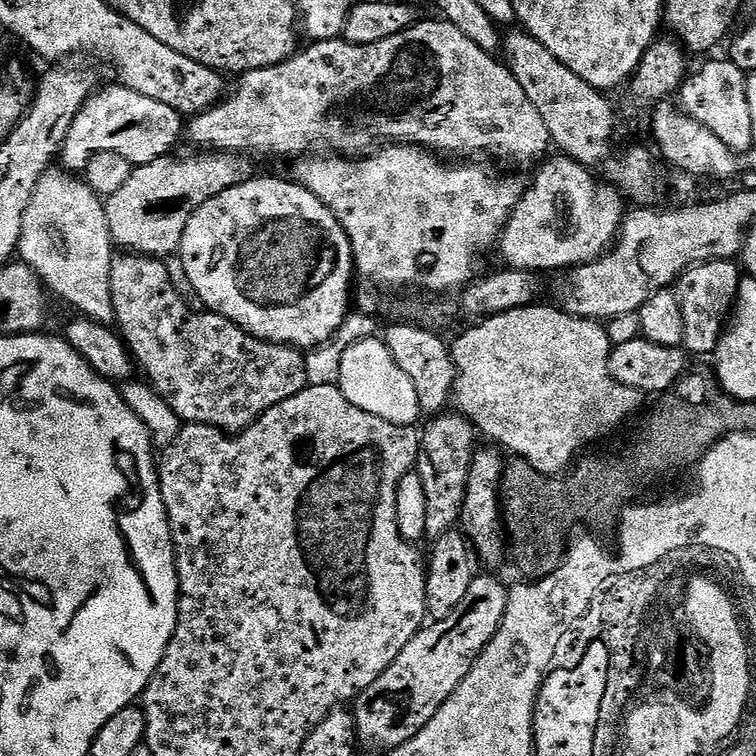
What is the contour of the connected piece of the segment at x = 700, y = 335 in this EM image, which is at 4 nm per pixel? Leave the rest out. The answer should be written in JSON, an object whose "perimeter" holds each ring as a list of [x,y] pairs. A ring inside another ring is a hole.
{"perimeter":[[[711,260],[709,264],[696,264],[674,285],[676,297],[680,299],[684,323],[683,347],[693,357],[711,357],[726,331],[726,321],[735,305],[742,279],[741,269],[737,265],[736,269],[734,265],[732,260]]]}

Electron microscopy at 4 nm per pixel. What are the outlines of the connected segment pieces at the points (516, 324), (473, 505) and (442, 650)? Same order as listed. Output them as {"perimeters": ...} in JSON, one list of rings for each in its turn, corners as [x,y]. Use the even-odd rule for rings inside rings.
{"perimeters":[[[[537,302],[528,305],[527,308],[511,308],[509,312],[503,312],[497,316],[489,316],[473,324],[476,325],[473,328],[466,329],[456,341],[451,341],[450,344],[452,364],[456,367],[455,407],[460,415],[472,421],[473,428],[483,439],[484,436],[488,439],[485,441],[491,442],[504,450],[509,448],[513,457],[530,462],[530,466],[534,466],[534,470],[553,478],[561,475],[577,459],[576,452],[581,451],[580,453],[583,453],[585,451],[583,448],[587,444],[592,444],[595,440],[600,440],[603,436],[610,435],[623,420],[630,419],[632,415],[635,417],[641,411],[640,400],[642,400],[642,394],[630,386],[622,386],[622,382],[618,382],[610,374],[608,359],[614,345],[612,339],[608,337],[607,327],[601,321],[572,316],[559,307],[547,308],[544,302]]],[[[481,447],[472,457],[468,485],[466,486],[466,498],[460,511],[460,524],[464,535],[468,537],[469,544],[474,549],[475,555],[481,561],[484,559],[488,564],[500,564],[503,562],[504,556],[506,560],[506,536],[502,531],[500,490],[506,460],[505,457],[500,457],[502,452],[499,447],[484,447]]],[[[477,575],[470,584],[469,593],[462,598],[461,605],[446,620],[431,621],[420,629],[406,646],[402,646],[402,654],[390,662],[390,666],[354,701],[356,714],[356,734],[361,741],[368,744],[385,744],[388,750],[400,744],[410,742],[434,718],[437,710],[448,701],[450,694],[458,690],[458,686],[481,656],[482,650],[493,640],[497,628],[503,623],[506,606],[508,605],[509,589],[492,576]]]]}

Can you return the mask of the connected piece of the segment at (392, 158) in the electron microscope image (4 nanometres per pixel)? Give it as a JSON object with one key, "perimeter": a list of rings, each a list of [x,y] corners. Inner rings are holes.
{"perimeter":[[[389,143],[381,152],[376,152],[373,156],[365,155],[360,158],[345,158],[339,154],[316,154],[311,158],[304,158],[299,161],[296,168],[295,179],[303,188],[308,188],[310,194],[317,196],[324,205],[329,208],[340,223],[348,241],[352,247],[352,258],[354,268],[357,273],[369,276],[381,289],[384,288],[416,288],[412,290],[423,290],[428,294],[448,294],[453,290],[459,290],[466,284],[471,284],[477,279],[476,267],[480,264],[480,259],[488,251],[497,247],[500,233],[503,232],[508,219],[512,217],[512,211],[516,209],[516,204],[524,197],[525,181],[520,181],[516,176],[499,176],[488,164],[476,164],[480,162],[448,162],[443,164],[435,155],[430,154],[429,149],[422,148],[414,144],[394,144]]]}

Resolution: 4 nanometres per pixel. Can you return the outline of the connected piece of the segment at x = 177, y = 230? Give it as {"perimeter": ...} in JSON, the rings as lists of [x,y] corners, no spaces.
{"perimeter":[[[200,150],[195,154],[197,156],[184,156],[181,160],[172,160],[171,155],[166,155],[149,164],[135,165],[130,178],[126,178],[126,183],[113,196],[104,200],[108,230],[117,249],[128,254],[153,258],[168,258],[179,253],[182,234],[186,234],[186,222],[190,222],[194,210],[210,202],[210,198],[222,194],[222,190],[230,190],[253,179],[253,161],[239,152]]]}

